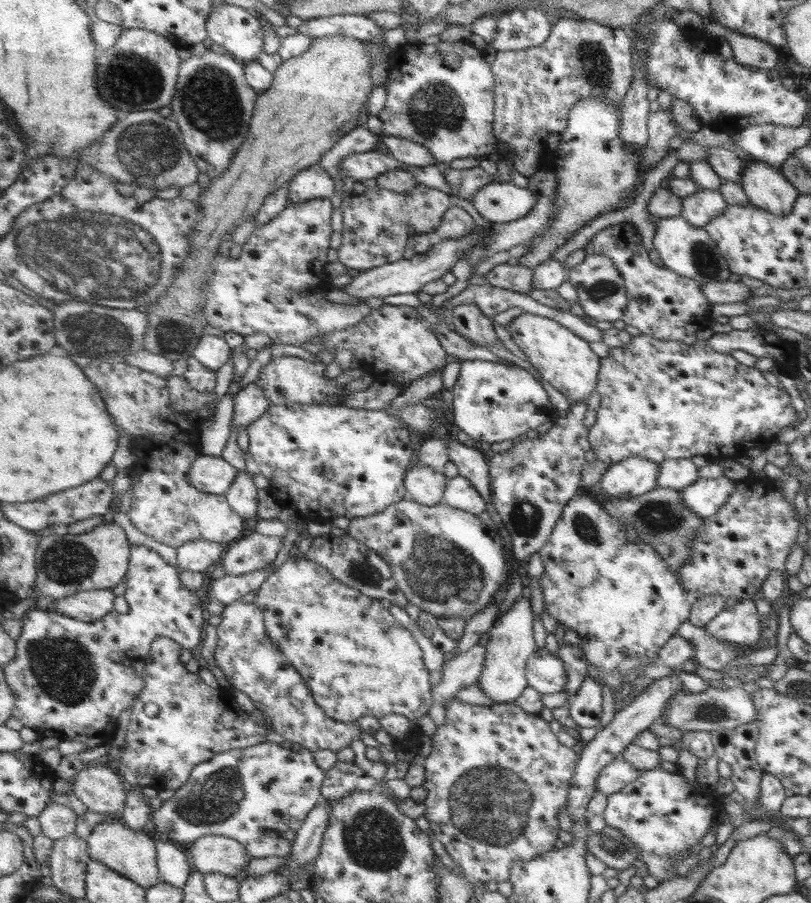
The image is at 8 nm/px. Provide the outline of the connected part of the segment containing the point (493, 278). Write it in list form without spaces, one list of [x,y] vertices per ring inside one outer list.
[[[501,264],[497,268],[493,268],[485,280],[497,288],[505,288],[505,290],[513,290],[519,294],[531,294],[535,288],[535,272],[531,268],[525,266],[509,266],[509,264]]]

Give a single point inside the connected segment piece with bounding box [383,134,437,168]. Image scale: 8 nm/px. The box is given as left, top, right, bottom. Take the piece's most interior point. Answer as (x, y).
(409, 152)

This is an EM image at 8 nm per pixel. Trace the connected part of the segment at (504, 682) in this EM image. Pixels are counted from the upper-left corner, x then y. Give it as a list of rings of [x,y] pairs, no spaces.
[[[519,598],[517,604],[513,606],[513,610],[509,610],[491,628],[491,640],[487,644],[489,654],[487,654],[487,664],[483,668],[483,676],[479,676],[479,688],[495,706],[515,704],[529,688],[527,662],[539,650],[535,644],[535,636],[533,636],[535,634],[533,632],[533,618],[535,618],[535,610],[533,610],[531,600]]]

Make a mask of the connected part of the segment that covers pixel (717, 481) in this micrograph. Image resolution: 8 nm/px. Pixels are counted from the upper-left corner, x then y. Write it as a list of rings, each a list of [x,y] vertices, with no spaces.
[[[699,478],[691,486],[681,490],[681,500],[689,510],[699,514],[701,518],[709,518],[719,512],[719,508],[729,500],[731,492],[735,492],[737,480],[721,478]]]

